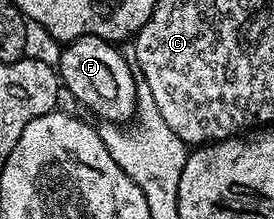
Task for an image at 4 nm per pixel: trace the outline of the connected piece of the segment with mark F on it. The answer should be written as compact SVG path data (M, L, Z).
M81 36L69 41L66 48L56 59L56 71L60 77L60 84L66 88L87 108L95 112L102 122L122 124L135 115L137 106L137 84L135 69L131 61L126 60L117 52L115 45L108 40L101 40L98 36Z

